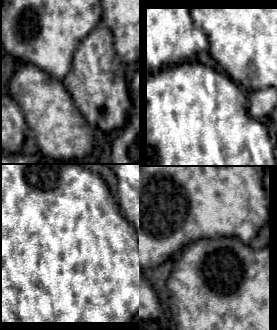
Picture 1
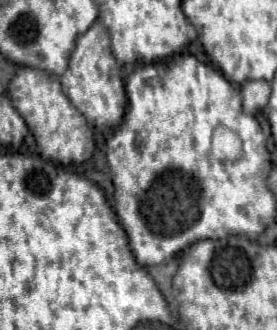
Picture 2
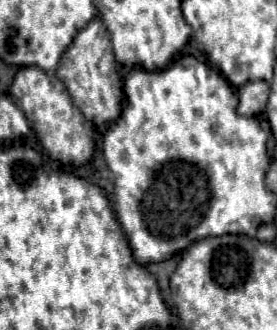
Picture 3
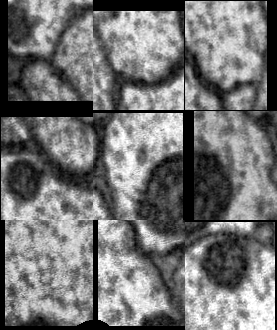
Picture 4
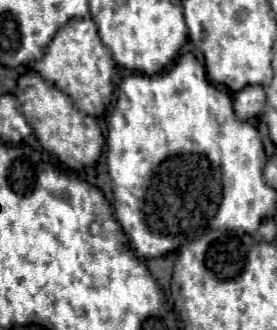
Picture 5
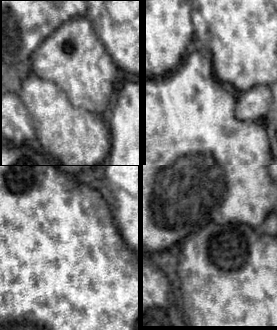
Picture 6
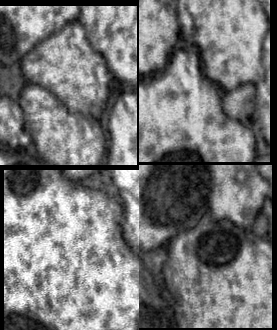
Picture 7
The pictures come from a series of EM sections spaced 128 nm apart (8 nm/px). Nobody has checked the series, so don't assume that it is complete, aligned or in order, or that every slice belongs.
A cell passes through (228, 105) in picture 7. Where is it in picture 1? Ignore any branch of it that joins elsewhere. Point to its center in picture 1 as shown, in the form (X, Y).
(262, 102)

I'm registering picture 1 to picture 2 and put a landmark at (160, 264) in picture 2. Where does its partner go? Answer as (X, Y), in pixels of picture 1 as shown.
(152, 266)

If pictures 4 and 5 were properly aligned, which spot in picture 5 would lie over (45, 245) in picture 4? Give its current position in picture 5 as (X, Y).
(41, 249)

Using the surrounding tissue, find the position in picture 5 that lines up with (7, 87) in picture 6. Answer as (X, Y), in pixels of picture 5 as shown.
(5, 87)

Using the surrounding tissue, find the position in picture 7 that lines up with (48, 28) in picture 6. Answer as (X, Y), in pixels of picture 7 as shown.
(44, 34)

